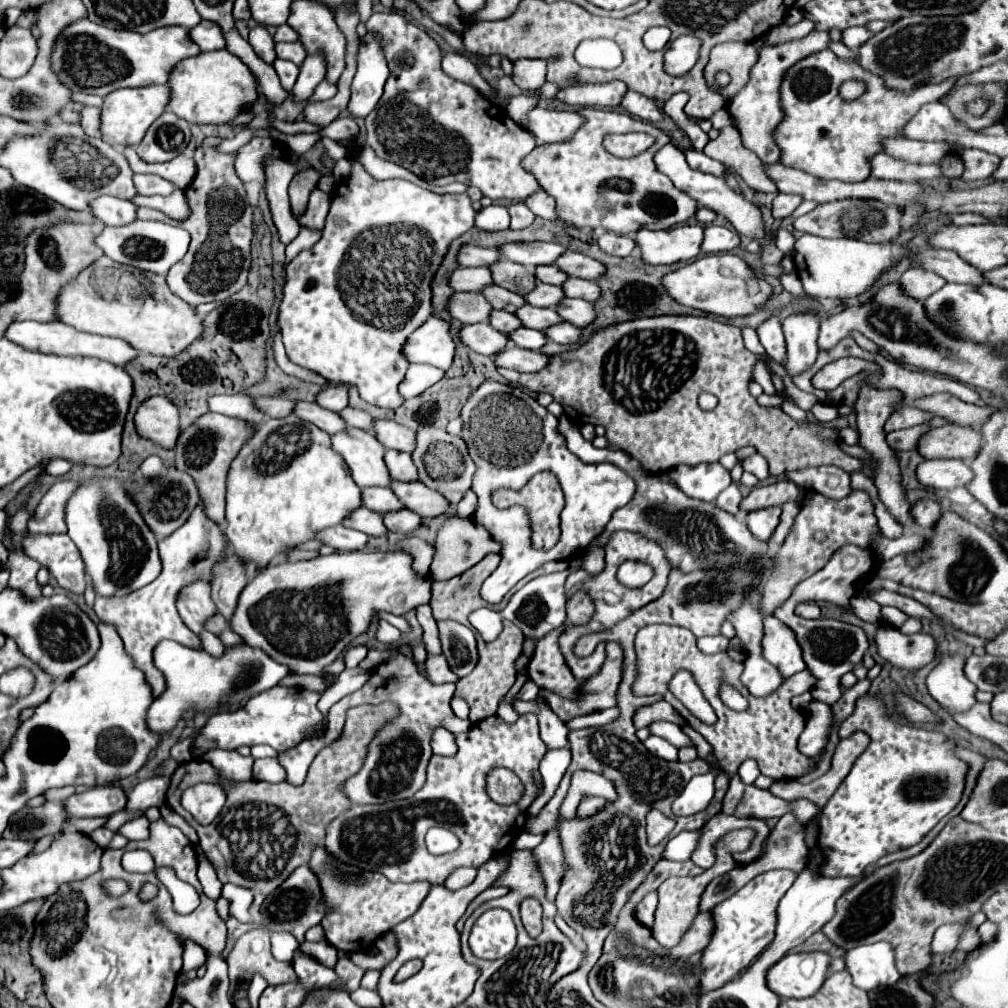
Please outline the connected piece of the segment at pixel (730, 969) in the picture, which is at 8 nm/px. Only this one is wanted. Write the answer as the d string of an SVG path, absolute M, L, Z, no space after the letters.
M771 870L757 878L753 878L747 886L743 886L737 894L727 898L725 902L713 908L715 916L715 932L711 944L705 948L701 966L701 990L709 992L721 988L729 980L733 980L741 970L745 970L775 938L775 922L777 922L777 902L791 888L797 874L791 870Z

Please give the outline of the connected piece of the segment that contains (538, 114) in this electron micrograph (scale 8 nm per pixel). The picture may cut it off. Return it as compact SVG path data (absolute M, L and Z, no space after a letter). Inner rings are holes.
M535 108L529 112L529 130L541 142L563 142L565 138L569 140L571 134L575 134L579 122L583 120L573 112L545 108Z

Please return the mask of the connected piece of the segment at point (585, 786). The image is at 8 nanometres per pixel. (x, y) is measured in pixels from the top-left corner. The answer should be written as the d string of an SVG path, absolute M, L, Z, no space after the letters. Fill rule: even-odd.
M583 770L575 772L573 780L571 780L569 794L567 794L565 802L561 804L563 820L569 820L577 812L579 802L583 798L589 798L589 796L599 796L599 798L605 798L605 800L615 800L617 792L615 792L613 784L609 780L605 780L603 776L599 776L599 774L583 772Z

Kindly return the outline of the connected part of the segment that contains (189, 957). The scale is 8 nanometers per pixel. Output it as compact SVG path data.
M185 942L185 952L183 952L183 972L187 974L189 970L197 970L205 966L205 952L195 944L195 942Z

